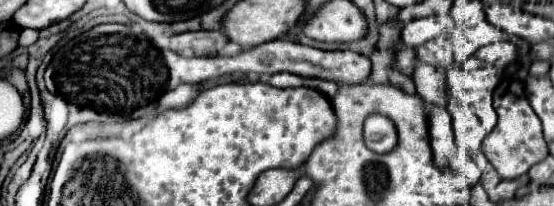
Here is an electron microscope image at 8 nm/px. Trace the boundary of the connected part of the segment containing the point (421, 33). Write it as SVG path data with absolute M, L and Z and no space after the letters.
M419 18L419 20L413 20L409 22L401 36L403 36L403 42L409 44L409 46L421 46L421 40L431 40L435 38L441 30L445 28L435 28L437 26L437 18Z

